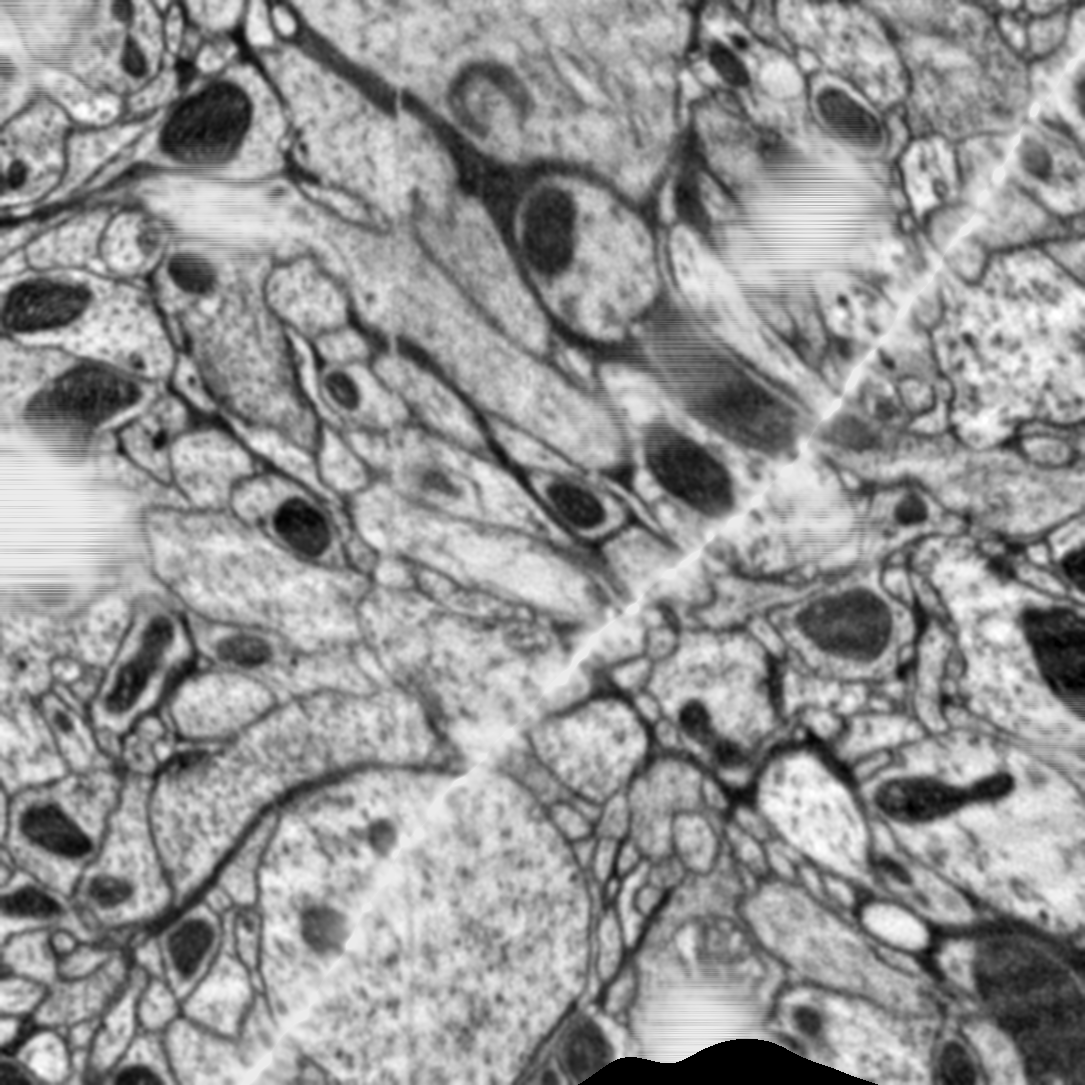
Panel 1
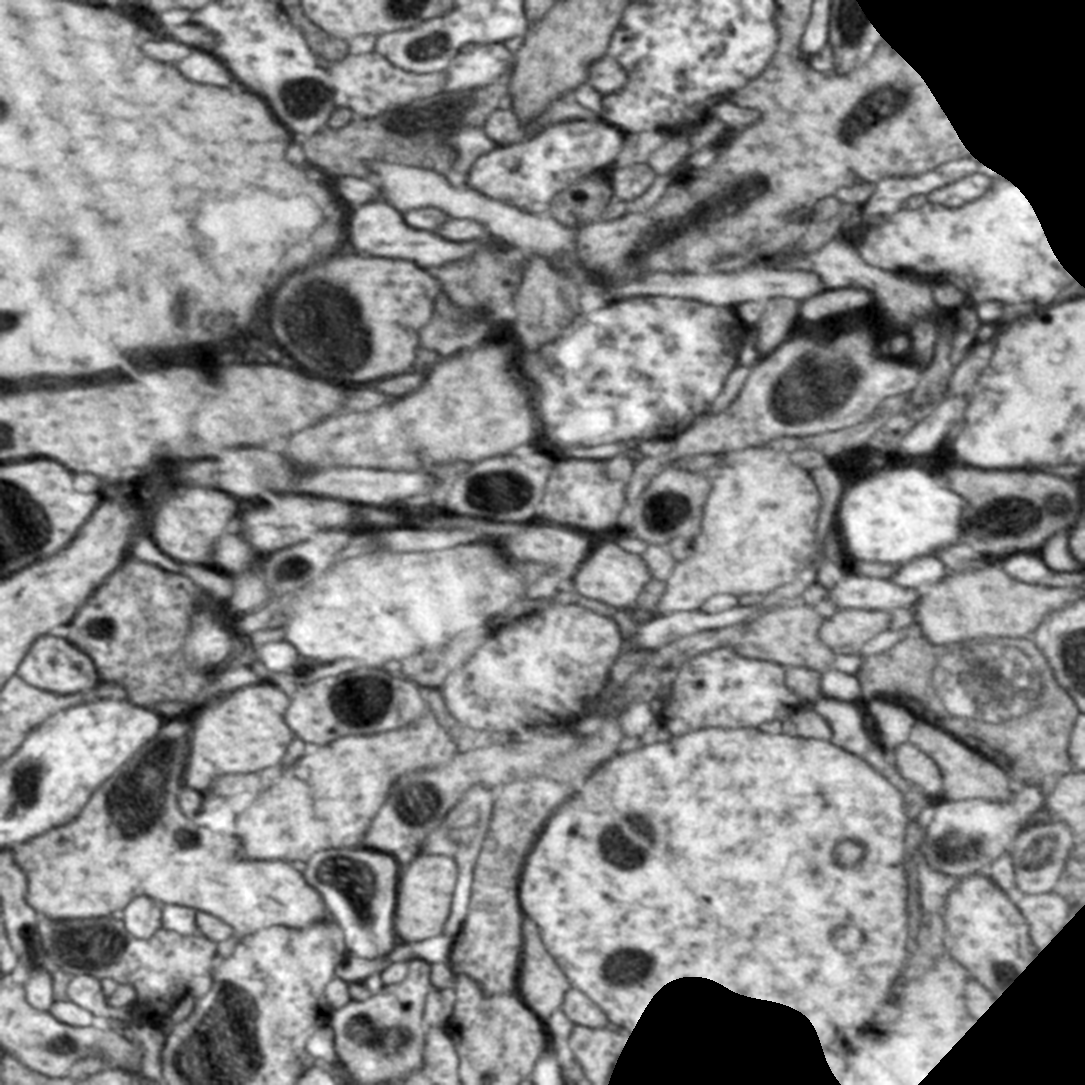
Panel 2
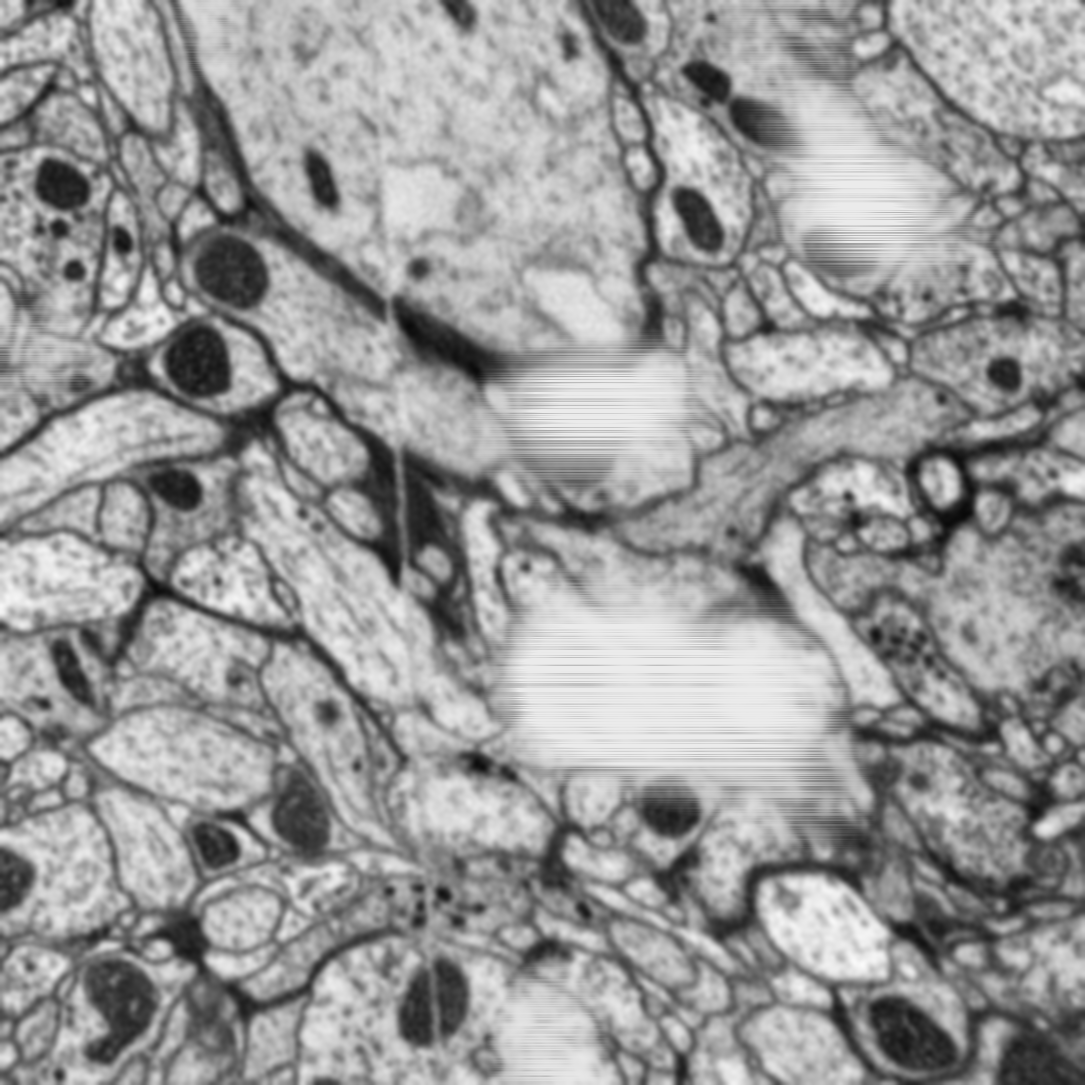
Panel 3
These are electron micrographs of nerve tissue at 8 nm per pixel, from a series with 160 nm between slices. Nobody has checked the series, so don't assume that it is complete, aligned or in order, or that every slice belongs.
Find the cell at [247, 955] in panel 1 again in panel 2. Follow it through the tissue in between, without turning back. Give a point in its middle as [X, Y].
[579, 1007]

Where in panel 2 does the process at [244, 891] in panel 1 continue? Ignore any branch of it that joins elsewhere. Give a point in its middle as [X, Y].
[543, 984]

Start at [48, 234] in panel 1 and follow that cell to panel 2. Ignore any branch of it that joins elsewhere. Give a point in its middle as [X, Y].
[21, 707]

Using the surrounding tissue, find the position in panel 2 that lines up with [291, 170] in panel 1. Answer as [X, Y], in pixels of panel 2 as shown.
[104, 496]

